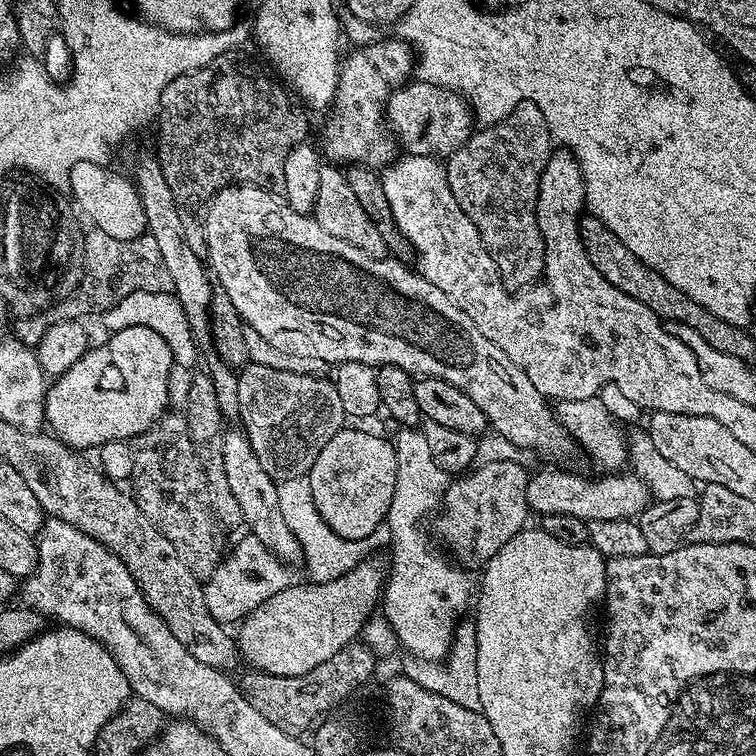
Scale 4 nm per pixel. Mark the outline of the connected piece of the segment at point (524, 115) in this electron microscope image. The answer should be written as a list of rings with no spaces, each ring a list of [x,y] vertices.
[[[523,100],[506,118],[473,131],[457,152],[447,157],[448,181],[458,206],[462,206],[466,218],[474,222],[484,243],[485,253],[501,282],[509,289],[519,290],[536,283],[544,274],[544,239],[536,217],[536,203],[542,170],[554,151],[554,141],[542,118],[542,110],[533,100]]]

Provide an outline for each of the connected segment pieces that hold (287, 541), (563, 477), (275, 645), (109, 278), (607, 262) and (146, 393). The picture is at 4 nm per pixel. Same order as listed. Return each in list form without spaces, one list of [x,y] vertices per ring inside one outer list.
[[[225,427],[220,467],[226,474],[226,482],[230,482],[230,490],[238,501],[238,507],[242,509],[247,531],[256,536],[258,542],[262,542],[262,546],[269,548],[279,560],[283,560],[285,565],[299,565],[302,560],[300,543],[286,518],[282,518],[282,506],[278,502],[276,489],[277,481],[272,480],[266,470],[262,470],[262,462],[258,462],[258,454],[254,454],[254,446],[250,446],[250,438],[243,427]]]
[[[548,466],[541,472],[533,471],[528,478],[526,498],[528,507],[540,516],[571,514],[586,521],[602,519],[628,519],[639,517],[650,505],[650,493],[646,484],[633,474],[604,474],[598,480],[587,480],[576,472],[563,472],[563,467]]]
[[[369,558],[360,561],[358,566],[354,566],[354,570],[350,570],[346,574],[342,574],[338,578],[334,578],[330,582],[303,582],[304,584],[289,583],[288,587],[278,590],[278,594],[274,594],[274,598],[266,598],[266,602],[262,602],[262,606],[258,606],[250,615],[245,616],[239,625],[240,636],[238,635],[238,647],[240,655],[245,661],[249,660],[253,669],[269,672],[275,676],[297,676],[298,674],[306,674],[310,670],[314,670],[314,666],[322,666],[322,662],[326,662],[330,658],[334,658],[334,654],[338,654],[338,650],[342,650],[342,646],[353,643],[357,639],[356,636],[364,628],[364,623],[372,616],[372,611],[377,611],[378,605],[381,603],[384,595],[384,581],[386,579],[386,564],[377,558]]]
[[[93,227],[92,232],[85,231],[82,236],[84,246],[84,273],[80,284],[71,296],[59,300],[45,312],[34,315],[15,317],[12,322],[12,334],[28,347],[35,347],[36,342],[50,326],[61,324],[64,320],[96,316],[110,311],[122,298],[135,292],[166,292],[172,287],[170,274],[166,274],[166,262],[158,251],[158,242],[147,234],[129,240],[110,238],[101,228]]]
[[[591,214],[581,215],[580,237],[582,246],[586,250],[586,258],[590,258],[594,270],[598,270],[598,274],[602,274],[602,278],[606,278],[606,282],[610,282],[610,286],[622,290],[622,294],[630,294],[630,298],[642,302],[644,306],[650,306],[650,310],[654,310],[654,314],[665,321],[682,322],[682,326],[690,326],[690,330],[702,334],[702,338],[706,338],[706,342],[710,342],[710,346],[714,346],[714,350],[747,361],[753,359],[751,331],[734,326],[717,316],[712,316],[702,306],[698,306],[698,302],[686,298],[678,289],[672,288],[657,272],[650,270],[650,266],[646,266],[640,263],[638,258],[634,258],[634,254],[630,254],[630,250],[626,250],[626,246],[622,246],[619,238],[598,217]]]
[[[126,326],[122,330],[111,333],[105,344],[89,347],[70,370],[55,377],[47,385],[44,394],[44,418],[47,427],[61,442],[69,448],[88,450],[99,449],[111,440],[131,441],[133,436],[141,436],[148,428],[153,428],[165,415],[168,404],[168,379],[172,376],[172,350],[162,340],[156,340],[152,331],[144,331],[140,327]]]

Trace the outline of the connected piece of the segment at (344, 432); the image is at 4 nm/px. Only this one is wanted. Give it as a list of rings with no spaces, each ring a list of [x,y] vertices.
[[[345,426],[340,429],[326,446],[322,446],[322,454],[314,458],[314,466],[306,477],[310,482],[310,490],[314,494],[314,506],[320,517],[338,534],[347,540],[364,540],[374,530],[378,530],[388,519],[390,502],[394,502],[394,482],[398,478],[398,458],[391,439],[383,440],[372,432],[363,432],[360,428]]]

